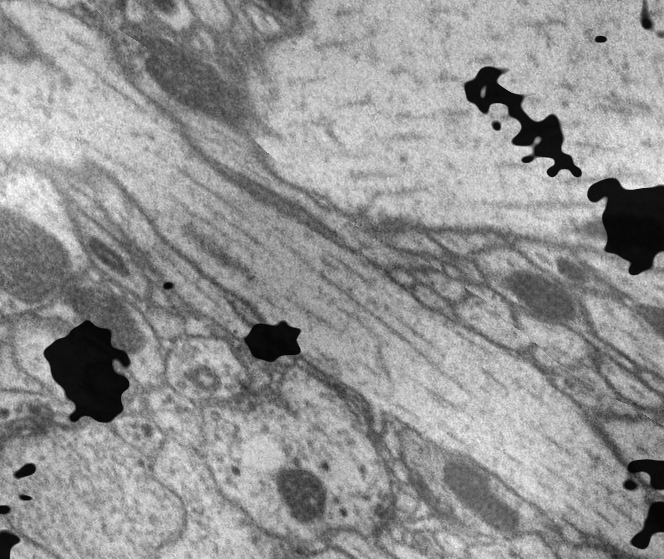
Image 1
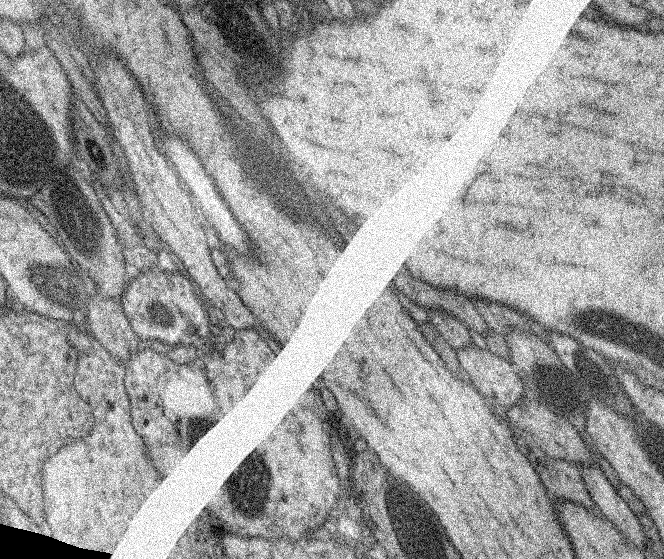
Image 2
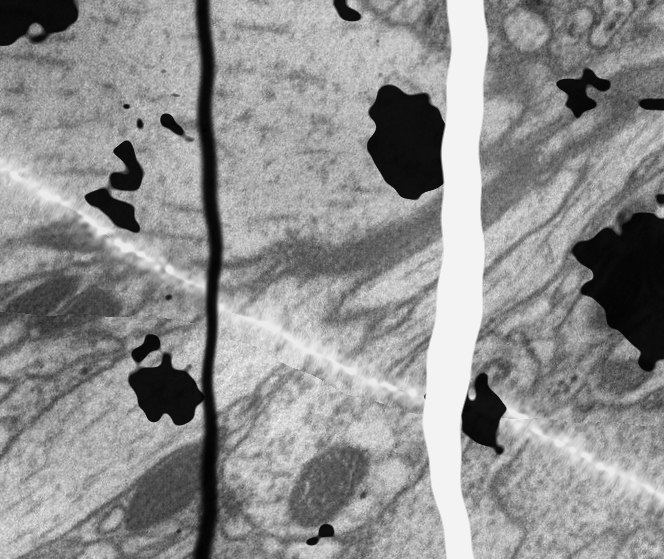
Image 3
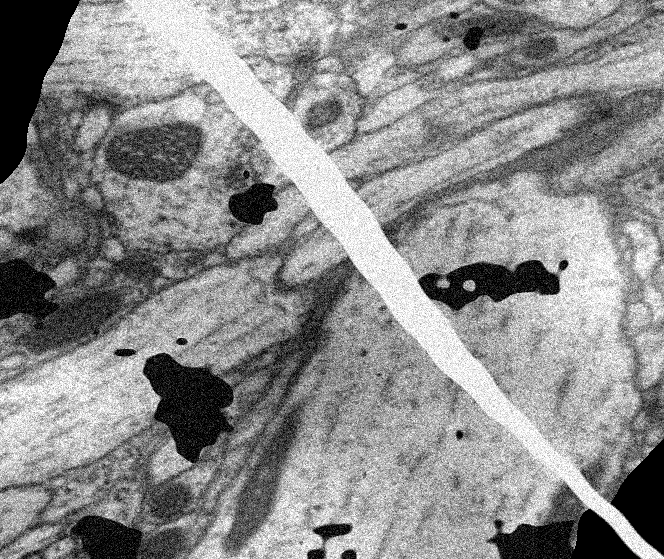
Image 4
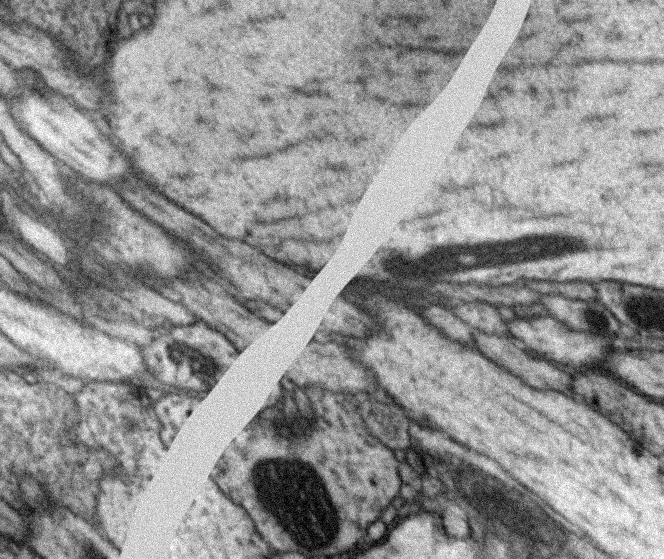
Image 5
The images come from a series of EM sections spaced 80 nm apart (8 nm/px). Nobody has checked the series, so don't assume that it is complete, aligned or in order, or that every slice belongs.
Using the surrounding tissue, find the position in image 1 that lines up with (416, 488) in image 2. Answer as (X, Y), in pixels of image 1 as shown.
(468, 455)

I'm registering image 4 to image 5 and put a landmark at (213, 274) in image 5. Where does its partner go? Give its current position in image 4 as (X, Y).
(389, 173)

